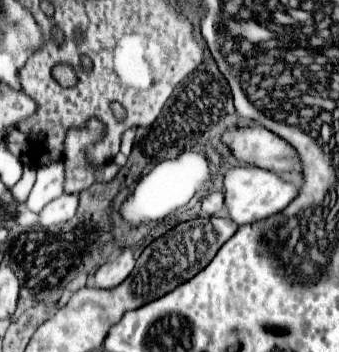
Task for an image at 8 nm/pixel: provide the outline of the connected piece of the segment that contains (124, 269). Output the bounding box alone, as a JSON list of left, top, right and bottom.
[95,251,135,289]

